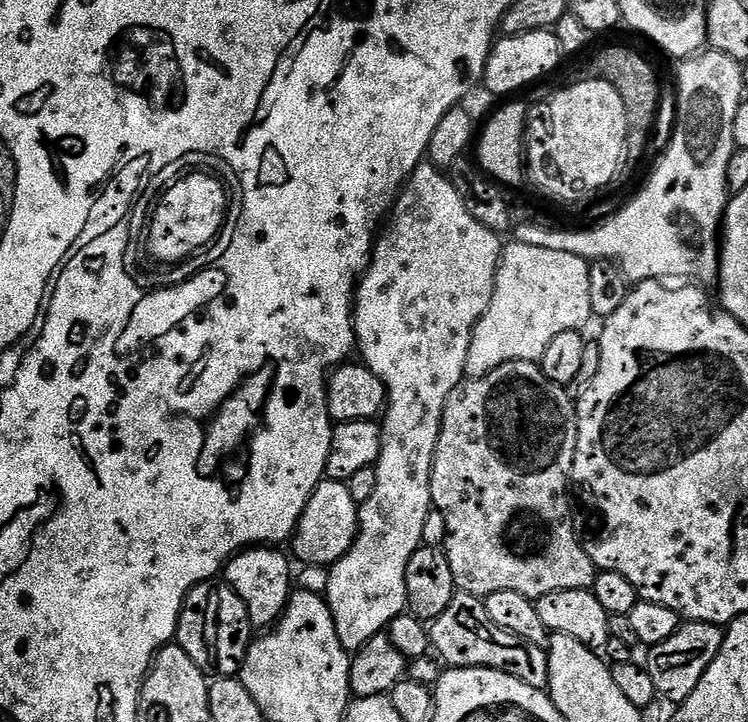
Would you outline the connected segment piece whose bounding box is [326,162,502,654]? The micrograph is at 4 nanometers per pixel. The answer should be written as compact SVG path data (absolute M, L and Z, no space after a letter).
M427 162L418 165L412 171L412 175L408 177L400 195L396 198L396 203L390 209L390 219L387 224L373 243L372 258L354 289L354 327L358 352L364 355L361 356L362 362L383 382L384 388L388 392L388 402L382 413L382 450L375 467L378 474L378 486L374 486L374 494L370 494L370 498L366 498L366 502L359 505L360 528L356 532L356 540L350 546L350 550L337 564L328 568L326 599L334 614L334 628L338 630L338 638L344 649L350 654L355 654L362 646L366 646L366 642L370 642L370 638L385 631L388 624L407 609L406 566L412 555L425 543L424 527L428 524L428 512L433 511L430 478L432 477L434 450L438 446L438 434L442 426L446 398L450 398L450 390L454 390L454 386L458 386L466 378L466 354L470 350L470 338L473 330L476 329L476 323L480 321L482 314L486 314L486 310L490 306L490 298L494 298L496 271L502 255L501 233L482 226L482 222L478 222L478 218L474 218L474 214L470 214L470 210L466 210L466 202L462 202L462 198L453 186L451 179L441 169L435 168Z

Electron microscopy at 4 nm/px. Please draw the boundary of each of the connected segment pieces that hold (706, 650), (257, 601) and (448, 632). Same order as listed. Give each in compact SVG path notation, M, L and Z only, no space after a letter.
M684 622L679 630L666 638L666 642L651 645L649 652L652 653L648 656L646 667L656 687L657 697L664 699L665 696L672 706L679 706L686 698L690 698L690 694L694 694L694 686L698 686L702 674L706 674L710 662L718 658L724 645L724 634L725 629L718 624Z
M253 546L236 553L222 569L223 579L242 598L253 629L271 629L279 620L294 591L293 561L276 546Z
M457 591L456 597L450 602L450 606L446 606L446 610L442 610L442 614L438 614L438 618L431 621L430 635L435 655L445 665L453 668L493 668L526 682L526 686L542 689L548 687L547 651L541 645L526 642L526 638L518 638L518 634L510 634L510 630L502 630L502 626L497 626L490 619L490 614L486 614L486 606L481 597L471 596L468 592Z

